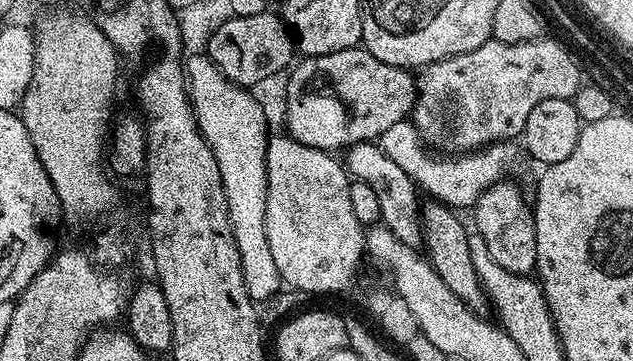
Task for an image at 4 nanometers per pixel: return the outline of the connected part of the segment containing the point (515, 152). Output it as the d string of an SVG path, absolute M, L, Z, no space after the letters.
M407 119L397 121L397 125L385 129L378 137L379 148L389 157L400 169L405 169L409 177L426 196L432 200L445 203L452 209L459 207L474 208L475 202L487 192L494 183L504 178L506 171L511 171L519 163L520 148L511 141L501 143L490 143L488 147L481 147L470 153L451 153L448 159L442 159L439 155L430 155L423 146L424 140L418 131Z

